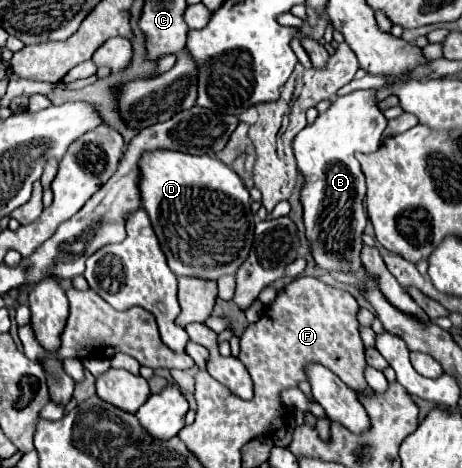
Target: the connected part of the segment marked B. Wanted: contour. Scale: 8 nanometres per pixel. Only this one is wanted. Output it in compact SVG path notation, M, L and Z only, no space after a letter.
M356 90L348 96L336 98L328 112L320 114L316 122L308 124L292 142L298 172L304 176L304 186L300 190L304 234L310 242L316 266L328 272L358 272L362 266L362 234L368 222L362 206L366 184L360 162L356 162L354 154L376 152L380 148L384 126L388 124L374 104L374 94L374 90Z

